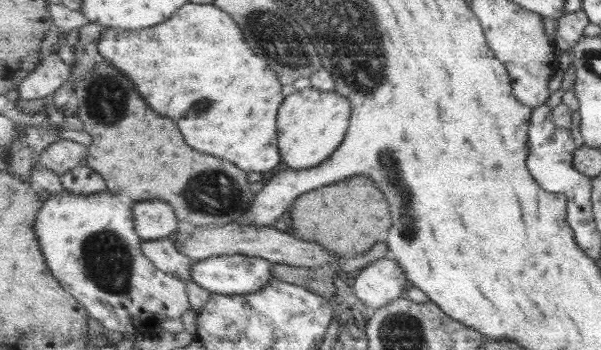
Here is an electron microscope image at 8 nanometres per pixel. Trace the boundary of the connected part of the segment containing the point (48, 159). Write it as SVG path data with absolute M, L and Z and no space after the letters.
M60 140L48 146L40 157L42 166L63 174L80 166L80 161L86 159L88 146L81 145L76 141Z

